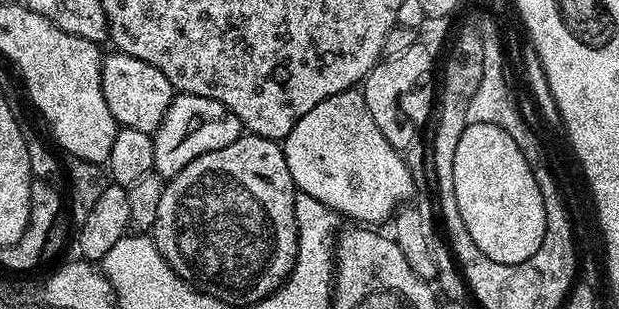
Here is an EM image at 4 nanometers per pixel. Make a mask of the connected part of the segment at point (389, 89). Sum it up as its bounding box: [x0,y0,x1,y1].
[363,42,439,152]

